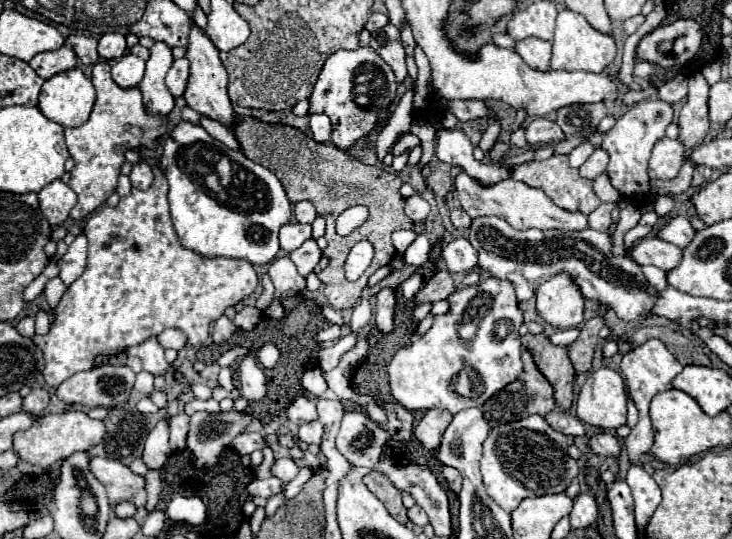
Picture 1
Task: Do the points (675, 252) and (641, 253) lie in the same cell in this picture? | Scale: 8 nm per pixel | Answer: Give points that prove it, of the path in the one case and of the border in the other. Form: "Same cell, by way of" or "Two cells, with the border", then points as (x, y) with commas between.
Same cell, by way of (653, 243)

